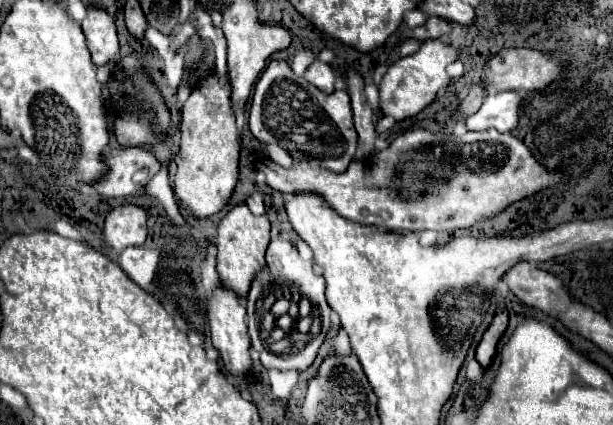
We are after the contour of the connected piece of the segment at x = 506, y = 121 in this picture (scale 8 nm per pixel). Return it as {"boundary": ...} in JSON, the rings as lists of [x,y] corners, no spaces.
{"boundary":[[[503,91],[503,93],[489,93],[479,107],[477,113],[469,115],[465,119],[465,127],[469,131],[483,131],[483,129],[497,129],[499,133],[513,131],[517,127],[517,113],[521,107],[523,97],[515,91]]]}

